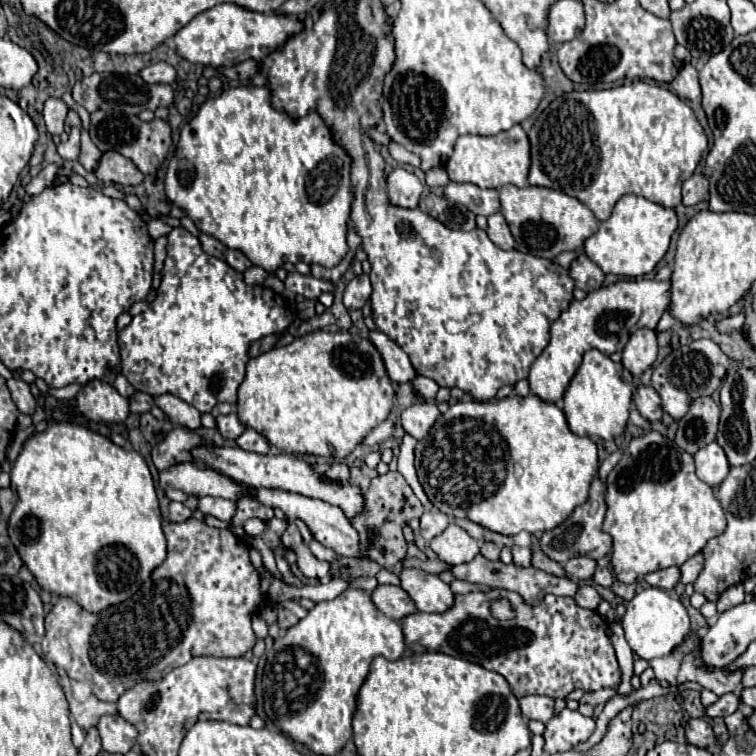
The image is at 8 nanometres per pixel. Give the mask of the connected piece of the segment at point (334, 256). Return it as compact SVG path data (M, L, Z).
M239 86L223 90L217 98L209 98L195 118L183 126L175 156L167 166L165 194L197 222L201 232L215 236L227 248L241 250L255 266L263 268L269 274L264 285L281 294L284 283L273 274L285 262L333 268L349 252L345 240L353 200L349 170L349 156L333 142L331 132L319 114L309 112L305 118L293 120L271 106L267 86Z

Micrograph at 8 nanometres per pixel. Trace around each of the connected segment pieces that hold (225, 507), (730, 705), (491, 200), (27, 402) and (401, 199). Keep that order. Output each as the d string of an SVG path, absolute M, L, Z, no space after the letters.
M205 496L199 500L199 510L207 516L219 518L223 522L229 522L235 514L235 502L233 500L225 500L225 498L213 498L213 496Z
M725 694L725 696L721 696L715 704L711 704L711 706L707 706L705 708L705 716L711 716L711 718L717 718L717 716L729 716L729 714L733 714L737 708L739 708L739 696L737 694Z
M447 184L445 198L467 206L475 214L491 216L499 212L499 192L497 190L483 190L475 184Z
M9 378L7 380L7 388L11 392L11 398L15 402L15 406L23 412L23 414L33 414L33 410L37 408L37 400L33 398L29 384L25 384L19 378Z
M395 168L387 176L387 186L389 186L391 204L403 206L403 208L415 208L421 192L423 192L421 180L405 168Z

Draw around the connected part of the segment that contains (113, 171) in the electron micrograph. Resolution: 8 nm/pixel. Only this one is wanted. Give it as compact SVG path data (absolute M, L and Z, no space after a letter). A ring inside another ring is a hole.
M105 152L95 170L95 176L103 182L121 186L137 186L143 182L139 168L131 160L125 160L119 152Z

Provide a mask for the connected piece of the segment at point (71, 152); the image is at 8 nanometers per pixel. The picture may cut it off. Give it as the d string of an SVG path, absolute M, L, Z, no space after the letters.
M79 126L71 128L69 140L67 140L67 142L61 142L61 144L57 146L57 152L59 152L65 160L77 160L77 156L79 156L79 138L81 138L81 128L79 128Z

